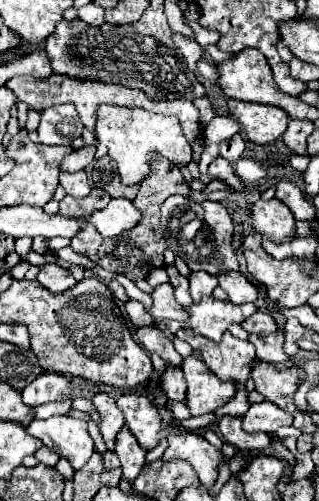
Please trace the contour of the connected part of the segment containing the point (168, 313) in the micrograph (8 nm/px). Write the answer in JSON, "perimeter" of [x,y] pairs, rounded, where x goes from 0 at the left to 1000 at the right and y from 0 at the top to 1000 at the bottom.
{"perimeter":[[[514,565],[502,573],[483,577],[476,585],[483,609],[470,617],[470,629],[483,637],[552,637],[552,641],[589,641],[589,621],[558,609],[558,601],[545,597],[545,577],[533,565]]]}

